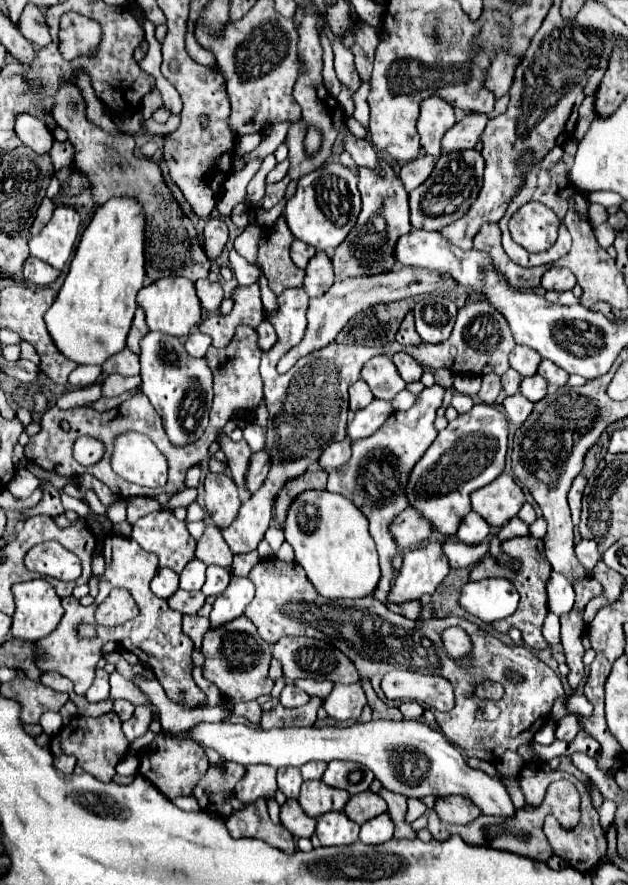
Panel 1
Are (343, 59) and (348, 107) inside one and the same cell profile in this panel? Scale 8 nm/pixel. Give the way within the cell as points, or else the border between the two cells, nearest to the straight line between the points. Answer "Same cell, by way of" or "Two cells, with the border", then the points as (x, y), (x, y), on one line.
Two cells, with the border (342, 86), (350, 87), (350, 90), (353, 90), (355, 92)

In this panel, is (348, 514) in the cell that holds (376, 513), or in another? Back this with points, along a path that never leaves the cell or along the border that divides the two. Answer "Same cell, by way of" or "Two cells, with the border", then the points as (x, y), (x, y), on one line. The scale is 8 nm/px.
Two cells, with the border (326, 490), (349, 498), (365, 514), (371, 537), (373, 537), (376, 543), (380, 568)

